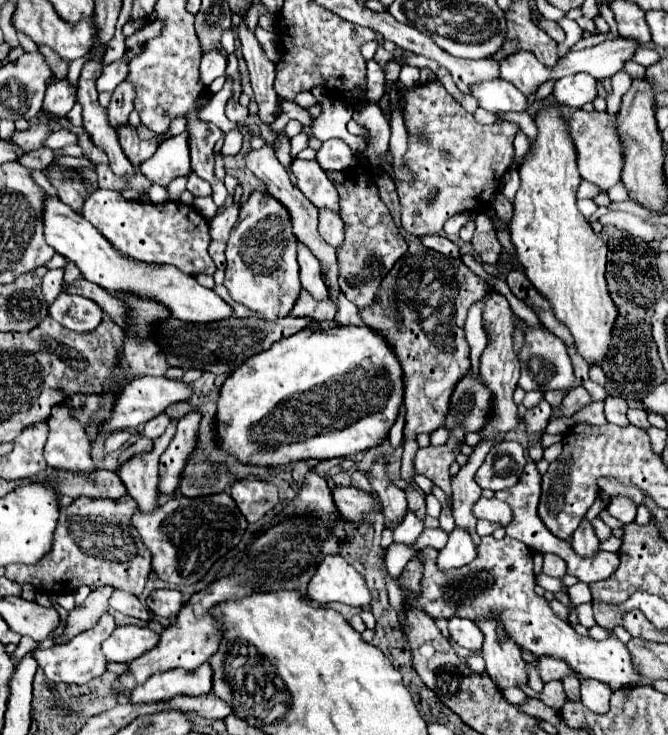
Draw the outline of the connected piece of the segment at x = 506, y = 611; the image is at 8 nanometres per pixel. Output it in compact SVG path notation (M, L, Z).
M486 535L482 537L478 555L470 565L448 571L442 571L436 565L438 551L432 547L420 549L416 557L420 557L420 563L424 563L420 589L418 593L408 593L408 589L404 589L404 593L406 597L412 597L412 601L418 601L420 609L424 609L434 621L436 619L448 621L452 617L464 617L474 623L488 619L500 621L504 633L520 649L530 651L532 655L538 657L548 655L560 659L572 671L608 683L614 691L640 679L640 675L634 671L630 663L630 653L620 639L608 637L604 641L596 641L578 635L568 621L562 621L552 611L550 601L546 597L536 595L534 591L536 577L532 573L532 551L524 543L512 537L496 541L492 535Z

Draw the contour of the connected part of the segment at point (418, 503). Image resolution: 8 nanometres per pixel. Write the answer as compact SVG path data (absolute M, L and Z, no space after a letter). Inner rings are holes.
M406 489L408 495L408 509L414 509L418 513L420 519L424 519L426 515L426 507L424 507L424 493L414 491L414 489Z

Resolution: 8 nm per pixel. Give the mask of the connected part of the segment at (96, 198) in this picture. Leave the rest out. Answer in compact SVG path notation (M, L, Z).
M94 189L84 203L82 215L122 253L148 263L170 263L186 275L216 271L208 255L210 233L206 219L192 207L182 203L138 203L130 201L118 191Z

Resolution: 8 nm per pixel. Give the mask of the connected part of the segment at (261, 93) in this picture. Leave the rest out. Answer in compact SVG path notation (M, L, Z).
M244 21L238 29L238 39L242 43L242 55L248 63L254 99L260 109L260 119L264 125L270 125L274 121L272 113L276 111L276 99L278 99L274 91L274 63L266 59L256 37L246 29Z

